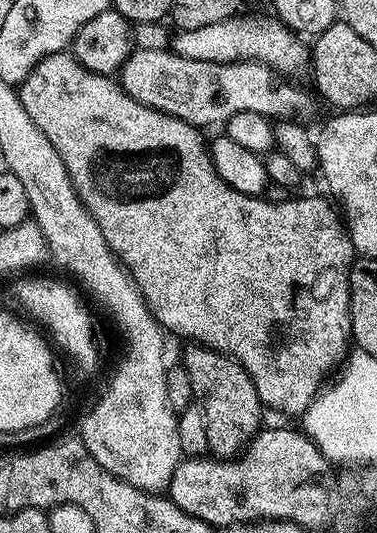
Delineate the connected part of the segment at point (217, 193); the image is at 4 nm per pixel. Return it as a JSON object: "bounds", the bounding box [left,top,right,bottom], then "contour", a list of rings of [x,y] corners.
{"bounds":[19,51,355,415],"contour":[[[62,51],[45,57],[21,82],[19,96],[35,127],[39,127],[39,131],[47,137],[51,147],[57,152],[70,185],[73,186],[89,218],[97,224],[110,253],[118,262],[129,261],[129,265],[133,265],[129,276],[132,277],[133,284],[141,292],[145,306],[151,311],[151,315],[162,330],[169,332],[170,329],[171,332],[186,337],[186,342],[203,345],[206,349],[234,357],[255,383],[255,391],[262,406],[269,408],[270,405],[277,413],[304,415],[322,392],[321,384],[324,383],[325,376],[337,364],[340,366],[346,360],[351,349],[353,332],[349,276],[355,264],[355,250],[353,240],[349,238],[348,228],[339,216],[338,210],[332,204],[329,206],[321,197],[297,197],[294,201],[265,201],[264,196],[252,197],[235,191],[217,174],[210,146],[201,138],[202,130],[198,126],[188,125],[183,119],[160,113],[157,109],[139,103],[134,97],[127,95],[112,76],[92,73],[90,69],[83,67],[72,52]]]}

